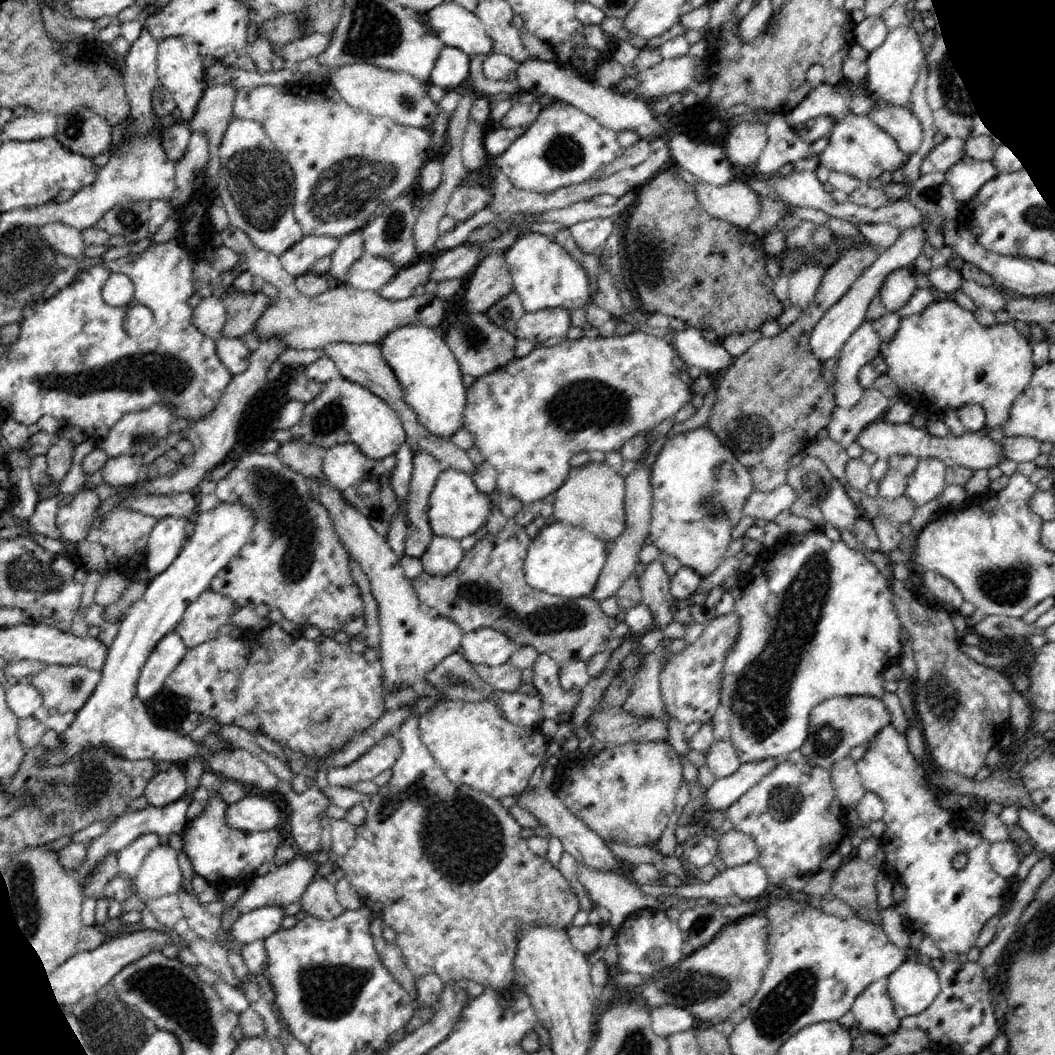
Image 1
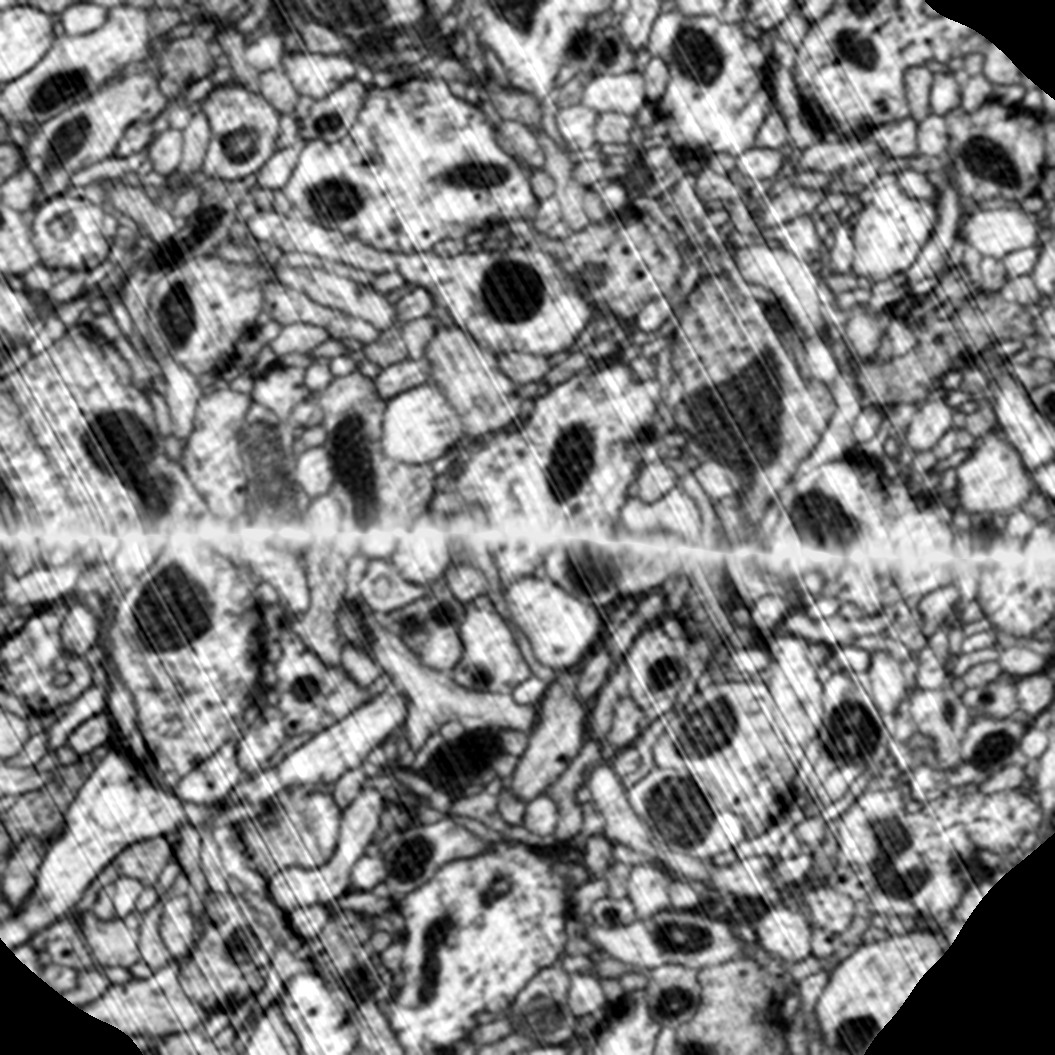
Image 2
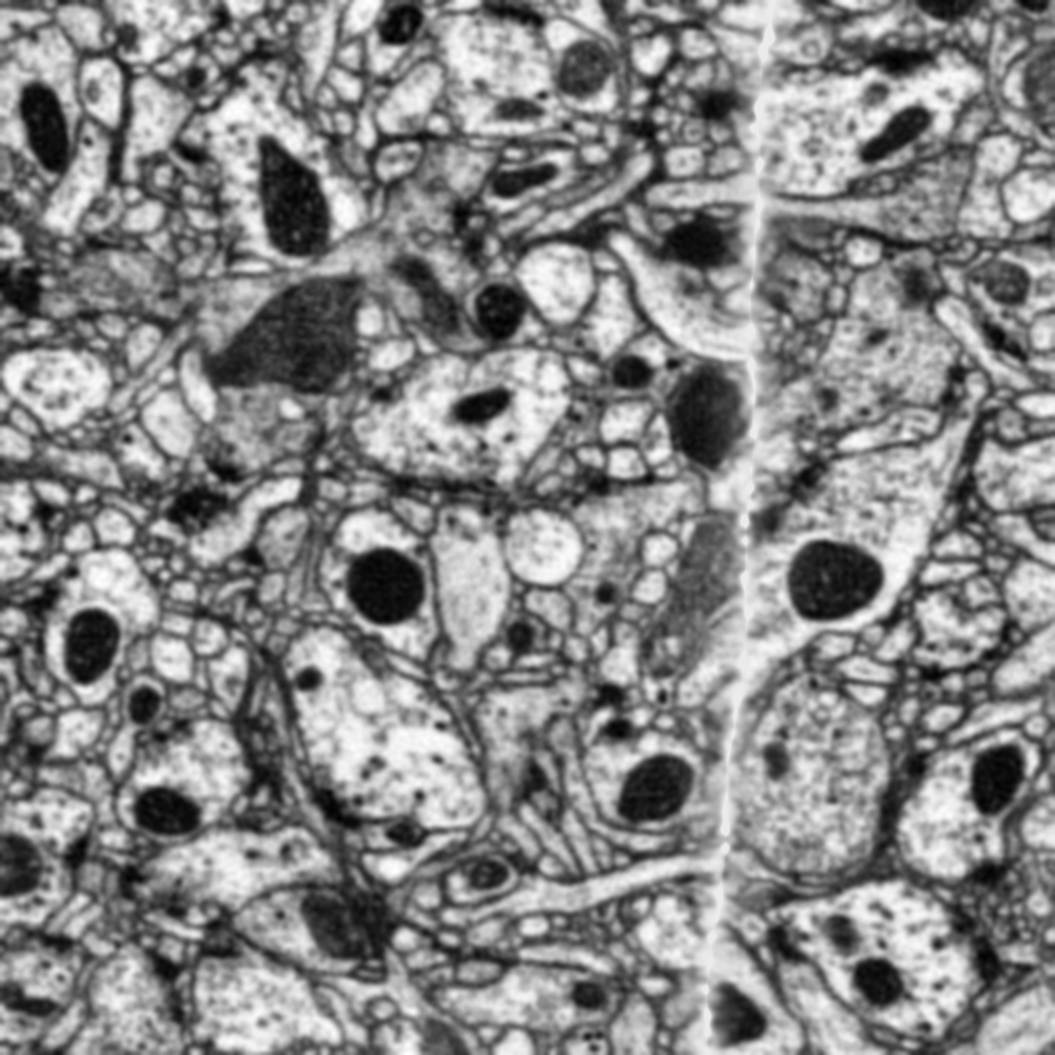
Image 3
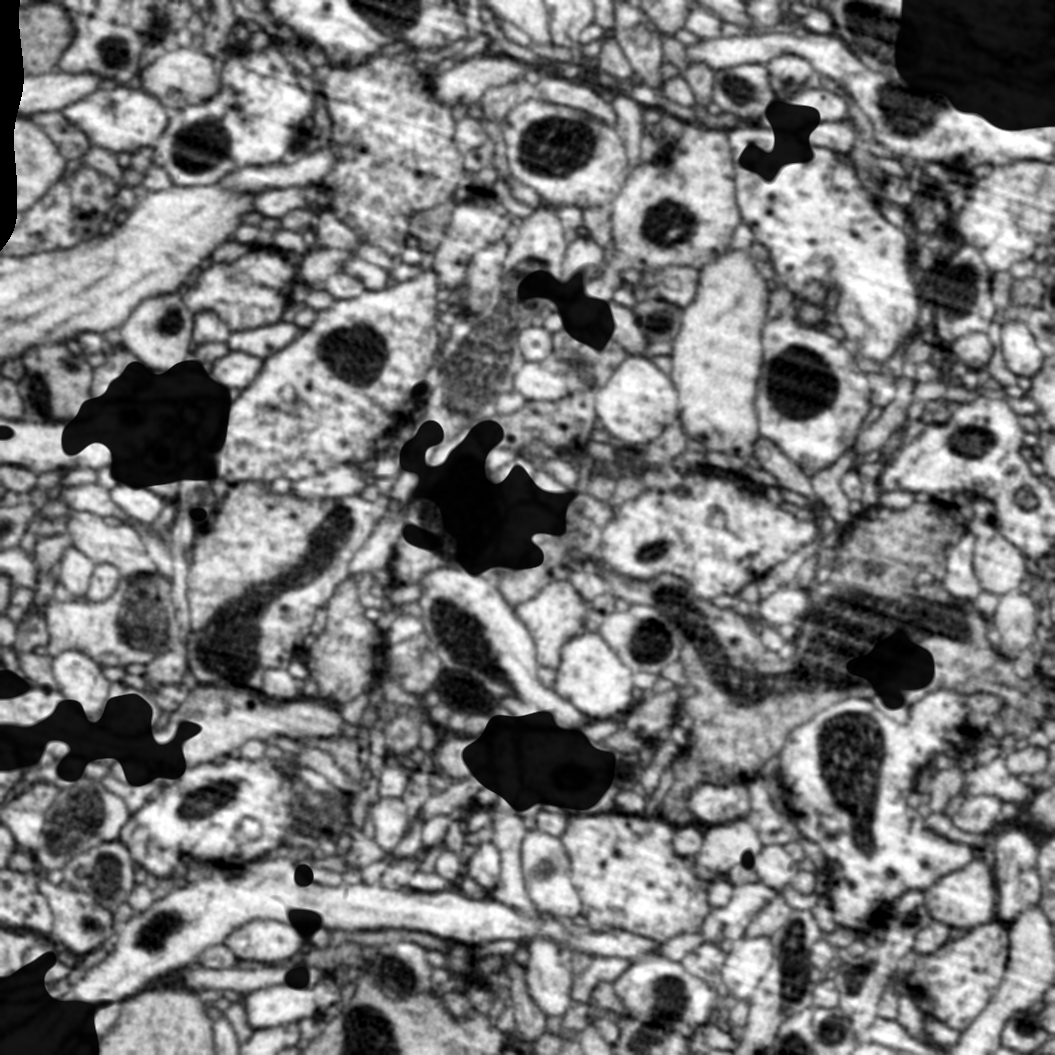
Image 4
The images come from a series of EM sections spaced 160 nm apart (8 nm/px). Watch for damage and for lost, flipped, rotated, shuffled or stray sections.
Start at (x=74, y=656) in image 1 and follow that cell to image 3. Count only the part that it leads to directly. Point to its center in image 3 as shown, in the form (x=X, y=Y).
(x=1049, y=330)

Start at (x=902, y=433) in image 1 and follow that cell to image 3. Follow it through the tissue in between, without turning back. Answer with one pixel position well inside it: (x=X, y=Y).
(x=76, y=729)

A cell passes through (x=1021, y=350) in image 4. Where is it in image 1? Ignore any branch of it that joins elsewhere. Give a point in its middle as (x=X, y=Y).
(x=927, y=483)

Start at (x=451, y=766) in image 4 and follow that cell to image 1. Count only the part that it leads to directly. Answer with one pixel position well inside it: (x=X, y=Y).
(x=210, y=317)

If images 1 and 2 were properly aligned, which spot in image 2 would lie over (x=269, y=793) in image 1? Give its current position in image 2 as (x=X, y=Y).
(x=93, y=644)

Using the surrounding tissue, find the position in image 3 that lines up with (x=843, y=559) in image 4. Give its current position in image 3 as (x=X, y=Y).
(x=319, y=413)

